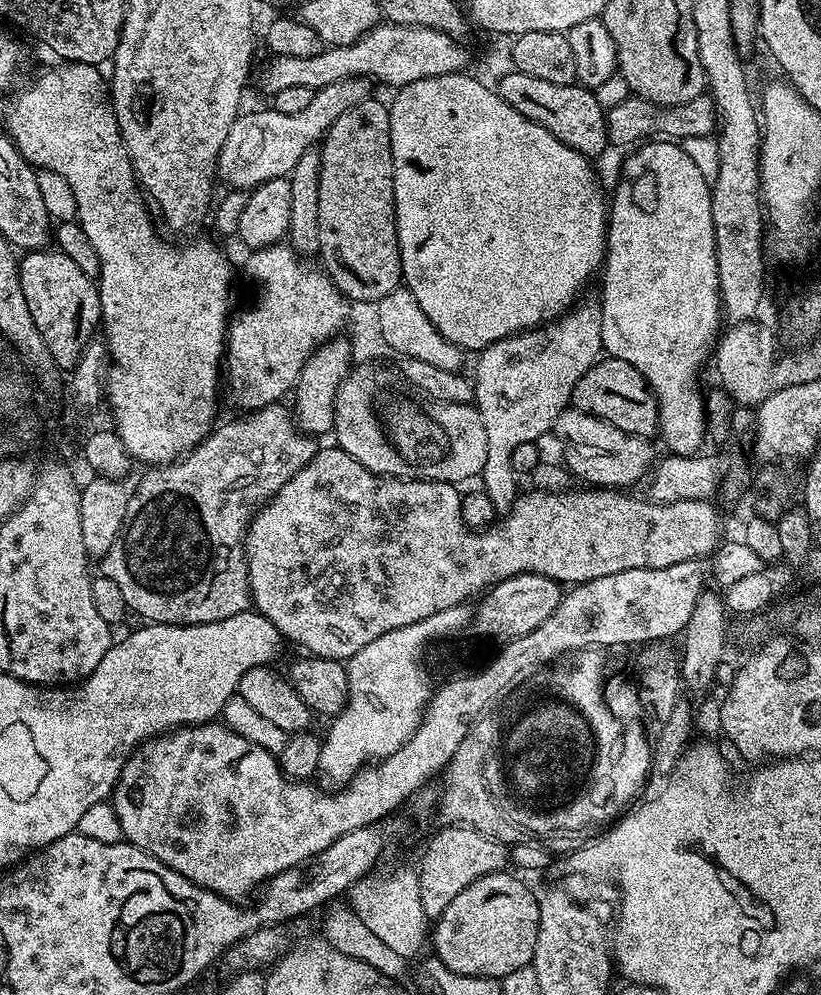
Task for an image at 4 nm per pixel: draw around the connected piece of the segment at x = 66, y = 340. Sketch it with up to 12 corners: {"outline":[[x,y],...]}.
{"outline":[[59,250],[18,267],[31,317],[61,370],[100,324],[99,287]]}

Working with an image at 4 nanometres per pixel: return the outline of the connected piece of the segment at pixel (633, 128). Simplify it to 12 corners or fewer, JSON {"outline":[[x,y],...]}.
{"outline":[[630,94],[607,109],[609,145],[712,136],[708,94],[658,106]]}

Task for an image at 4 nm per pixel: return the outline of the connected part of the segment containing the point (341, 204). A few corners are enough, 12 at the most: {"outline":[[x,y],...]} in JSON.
{"outline":[[388,109],[319,145],[318,256],[344,297],[402,284]]}

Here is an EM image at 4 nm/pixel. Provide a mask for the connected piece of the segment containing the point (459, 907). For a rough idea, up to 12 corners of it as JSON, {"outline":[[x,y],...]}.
{"outline":[[511,871],[466,886],[430,948],[454,974],[529,967],[540,901]]}

